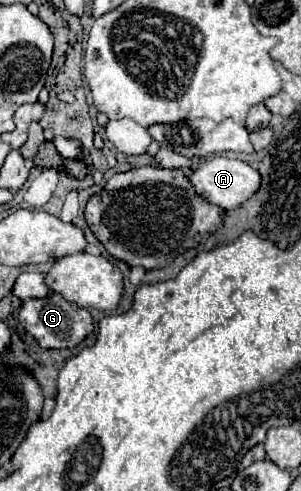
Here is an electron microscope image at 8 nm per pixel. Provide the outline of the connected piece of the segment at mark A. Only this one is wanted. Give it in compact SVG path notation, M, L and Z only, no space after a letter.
M213 156L193 170L191 184L195 192L199 192L199 196L209 200L211 204L217 204L221 210L235 210L259 190L261 174L243 160L227 158L227 156Z

